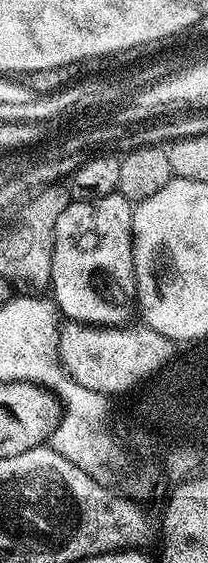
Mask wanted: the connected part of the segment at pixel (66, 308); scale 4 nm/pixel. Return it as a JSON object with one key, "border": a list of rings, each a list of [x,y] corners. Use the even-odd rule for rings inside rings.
{"border":[[[115,194],[113,196],[105,196],[104,198],[100,198],[99,200],[74,200],[69,204],[64,211],[58,215],[56,218],[56,224],[54,226],[54,249],[52,250],[52,274],[50,275],[50,282],[48,285],[49,291],[54,291],[54,296],[52,295],[53,303],[56,305],[57,311],[59,313],[62,312],[67,321],[78,321],[81,324],[90,324],[90,325],[105,325],[105,326],[122,326],[127,323],[131,318],[130,316],[130,308],[132,312],[132,305],[135,303],[136,297],[134,295],[134,259],[132,258],[132,248],[130,246],[130,213],[132,211],[132,204],[127,197],[121,194]]]}

